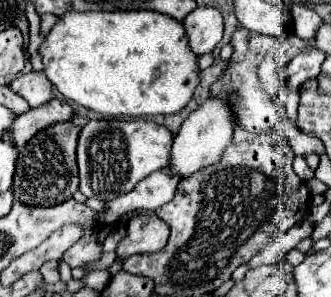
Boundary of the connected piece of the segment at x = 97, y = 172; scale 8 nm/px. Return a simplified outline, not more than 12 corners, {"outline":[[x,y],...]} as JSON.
{"outline":[[90,120],[80,192],[102,202],[168,166],[172,132]]}

